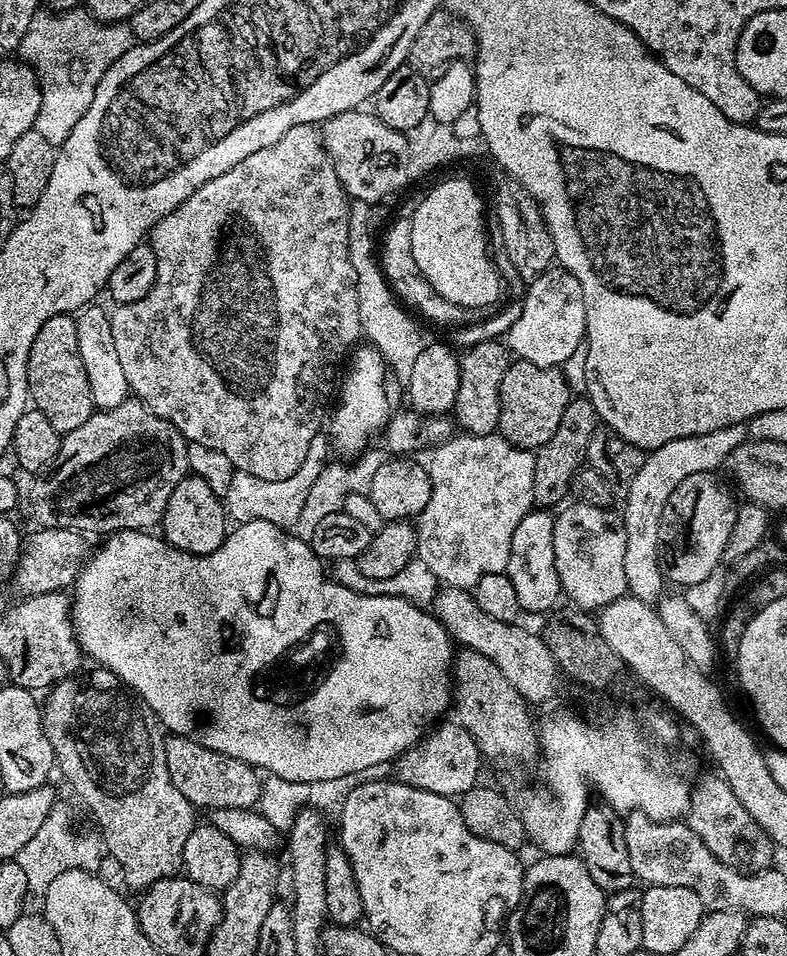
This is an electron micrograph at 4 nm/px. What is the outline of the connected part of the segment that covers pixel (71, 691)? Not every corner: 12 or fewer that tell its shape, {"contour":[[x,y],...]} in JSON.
{"contour":[[112,672],[42,704],[59,772],[143,890],[198,812],[165,733]]}

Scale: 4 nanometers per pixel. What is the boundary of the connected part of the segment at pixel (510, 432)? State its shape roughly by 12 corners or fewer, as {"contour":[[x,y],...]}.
{"contour":[[513,359],[500,379],[499,435],[541,448],[569,399],[559,367]]}

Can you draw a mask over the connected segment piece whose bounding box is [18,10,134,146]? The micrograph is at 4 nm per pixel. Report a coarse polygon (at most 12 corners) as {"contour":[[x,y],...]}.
{"contour":[[37,10],[18,49],[40,81],[35,131],[63,144],[127,23]]}

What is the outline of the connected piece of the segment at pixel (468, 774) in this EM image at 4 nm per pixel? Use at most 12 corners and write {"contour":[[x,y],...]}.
{"contour":[[455,719],[398,758],[398,779],[459,798],[477,787],[482,753]]}

